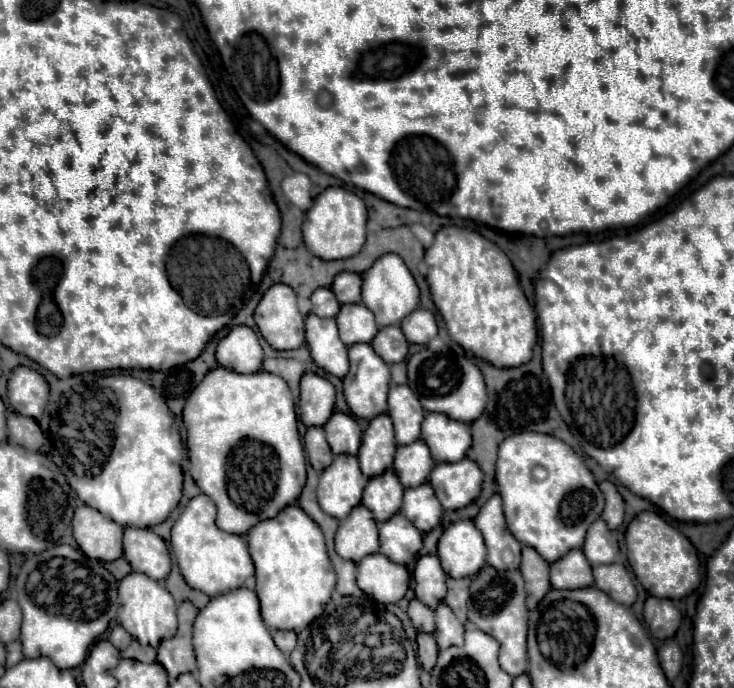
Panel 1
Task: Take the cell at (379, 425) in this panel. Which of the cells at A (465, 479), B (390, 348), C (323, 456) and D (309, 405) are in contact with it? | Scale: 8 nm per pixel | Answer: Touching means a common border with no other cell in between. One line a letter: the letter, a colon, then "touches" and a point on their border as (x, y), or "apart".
A: apart
B: apart
C: apart
D: apart

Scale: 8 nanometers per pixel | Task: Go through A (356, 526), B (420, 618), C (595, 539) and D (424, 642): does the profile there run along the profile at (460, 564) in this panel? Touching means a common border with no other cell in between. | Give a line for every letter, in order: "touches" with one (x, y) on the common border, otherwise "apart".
A: apart
B: apart
C: apart
D: apart

